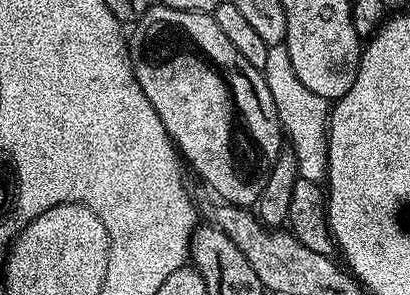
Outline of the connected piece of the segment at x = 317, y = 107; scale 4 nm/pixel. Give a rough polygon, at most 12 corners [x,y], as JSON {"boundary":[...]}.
{"boundary":[[284,45],[262,76],[298,177],[329,175],[330,101],[299,82]]}

